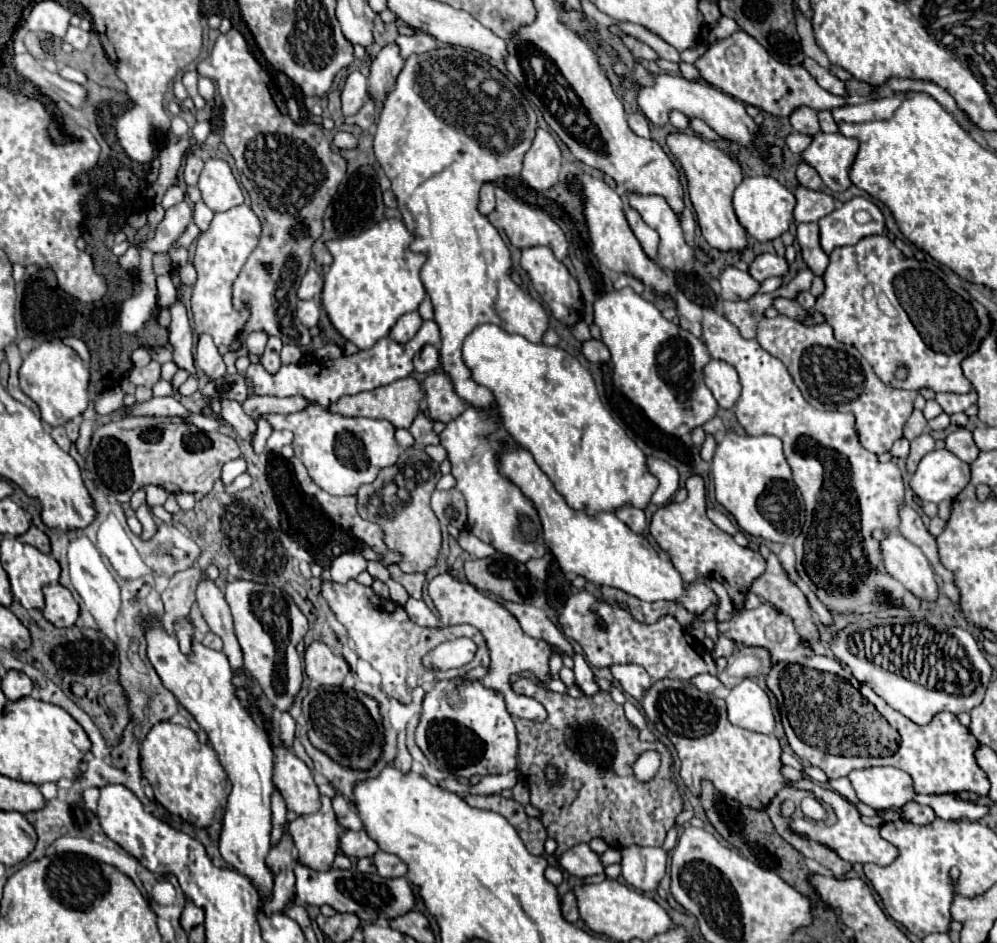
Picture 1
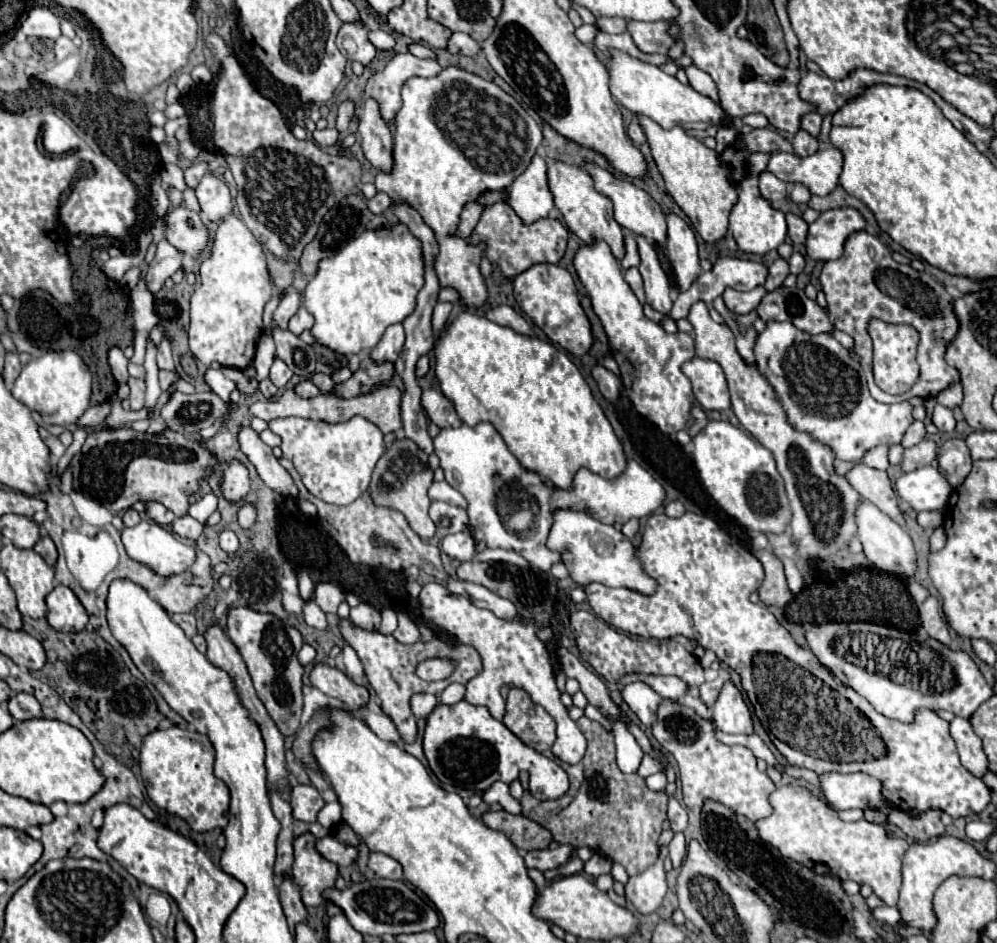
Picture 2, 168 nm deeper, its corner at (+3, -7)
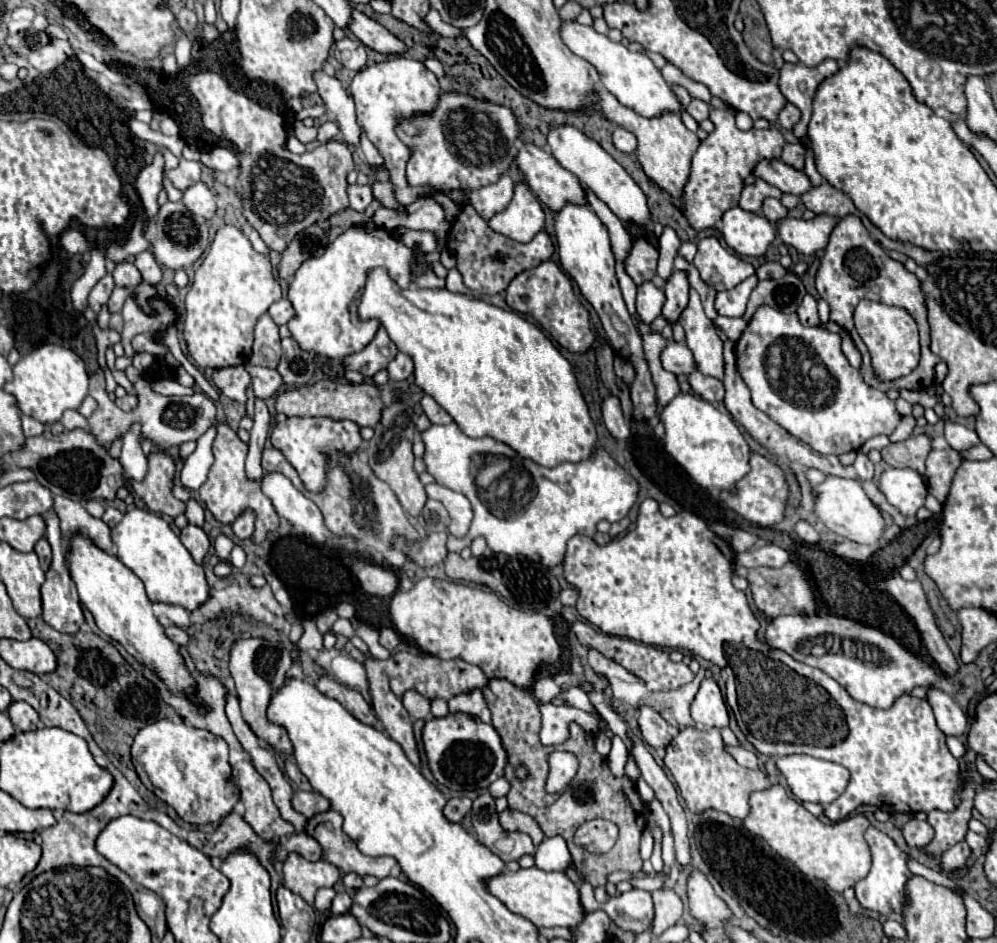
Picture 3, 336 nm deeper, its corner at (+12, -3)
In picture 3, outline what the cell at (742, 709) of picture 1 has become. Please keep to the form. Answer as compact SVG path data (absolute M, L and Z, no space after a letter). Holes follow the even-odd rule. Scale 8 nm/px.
M714 679L702 681L700 691L690 707L690 713L696 723L702 723L706 727L718 727L718 729L728 727L730 713L728 713L726 701L722 697L722 691Z

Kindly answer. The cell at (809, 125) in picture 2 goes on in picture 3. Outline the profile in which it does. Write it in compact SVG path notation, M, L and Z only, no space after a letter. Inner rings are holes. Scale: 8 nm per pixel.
M788 103L782 111L780 111L780 117L778 117L780 125L784 129L794 129L794 125L800 121L800 109L796 109L792 103Z

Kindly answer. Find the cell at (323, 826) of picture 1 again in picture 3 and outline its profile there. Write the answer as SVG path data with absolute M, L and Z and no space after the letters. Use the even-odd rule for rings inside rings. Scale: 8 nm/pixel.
M290 853L284 861L284 887L300 895L308 905L314 905L314 895L320 887L332 887L340 877L336 865L328 861L308 861L298 853Z

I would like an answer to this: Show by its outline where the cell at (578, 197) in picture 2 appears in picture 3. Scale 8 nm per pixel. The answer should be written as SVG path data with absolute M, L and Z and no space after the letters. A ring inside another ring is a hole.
M524 143L524 147L520 149L518 157L516 157L518 165L520 165L520 171L522 171L522 177L524 181L528 183L528 187L532 189L532 193L544 203L548 205L554 213L558 213L564 205L568 203L574 203L574 205L588 205L588 199L586 199L586 191L584 191L584 185L580 183L580 179L566 171L564 167L560 167L560 163L544 149L532 145L532 143Z

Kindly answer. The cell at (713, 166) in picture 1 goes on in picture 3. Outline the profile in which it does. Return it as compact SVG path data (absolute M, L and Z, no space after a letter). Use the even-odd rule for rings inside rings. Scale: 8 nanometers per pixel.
M598 89L598 103L596 103L604 115L614 121L616 125L628 129L630 133L636 135L638 139L638 161L644 169L644 173L660 187L664 189L670 197L674 199L682 199L684 189L688 185L688 177L690 177L690 165L692 165L692 157L700 145L700 139L696 137L696 133L688 131L680 119L680 115L676 113L664 113L664 117L658 119L646 119L642 115L638 115L636 111L620 105L616 101L616 97L612 97L608 91Z

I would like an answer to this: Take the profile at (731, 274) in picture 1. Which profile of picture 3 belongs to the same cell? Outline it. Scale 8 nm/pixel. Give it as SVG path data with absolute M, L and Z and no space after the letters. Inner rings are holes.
M752 275L744 283L736 285L734 289L720 291L716 295L716 311L726 317L742 317L744 309L746 309L746 301L748 301L752 289L756 287L756 283L758 283L758 279L756 279L756 275Z

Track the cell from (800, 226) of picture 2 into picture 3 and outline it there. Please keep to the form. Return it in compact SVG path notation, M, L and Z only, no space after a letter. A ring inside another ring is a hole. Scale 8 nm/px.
M766 199L762 211L764 211L764 215L768 217L770 223L778 223L780 219L788 217L788 209L778 199Z

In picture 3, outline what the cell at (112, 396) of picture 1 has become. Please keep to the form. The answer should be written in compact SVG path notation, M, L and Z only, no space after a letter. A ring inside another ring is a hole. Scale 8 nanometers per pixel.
M66 411L66 413L62 415L60 423L62 423L68 431L72 431L72 429L86 429L86 427L88 427L86 417L82 417L78 411Z

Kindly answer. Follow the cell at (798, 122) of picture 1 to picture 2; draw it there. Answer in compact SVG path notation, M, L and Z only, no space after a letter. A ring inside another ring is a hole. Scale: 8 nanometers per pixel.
M797 131L795 139L793 139L793 147L795 147L795 155L799 157L807 157L807 155L813 155L817 153L819 149L819 143L813 135L805 133L805 131Z

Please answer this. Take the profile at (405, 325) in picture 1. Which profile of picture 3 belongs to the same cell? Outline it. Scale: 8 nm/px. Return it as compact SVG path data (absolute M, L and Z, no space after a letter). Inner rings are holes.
M380 327L376 337L360 353L352 353L344 359L344 367L360 371L364 377L372 377L376 371L384 369L396 355L398 349L394 341L388 337L386 329Z

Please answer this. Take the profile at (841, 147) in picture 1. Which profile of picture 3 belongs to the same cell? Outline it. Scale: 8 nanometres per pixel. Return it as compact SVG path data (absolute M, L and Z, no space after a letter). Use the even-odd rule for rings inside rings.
M762 159L754 167L754 177L764 179L766 183L778 187L782 193L802 195L812 189L812 183L804 171L794 169L782 159Z

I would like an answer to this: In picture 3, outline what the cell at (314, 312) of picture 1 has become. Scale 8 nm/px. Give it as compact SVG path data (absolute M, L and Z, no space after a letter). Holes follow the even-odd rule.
M280 299L280 301L272 303L270 309L268 309L268 313L272 315L272 319L274 319L276 325L286 325L290 319L296 317L294 307L292 307L292 303L288 299Z

